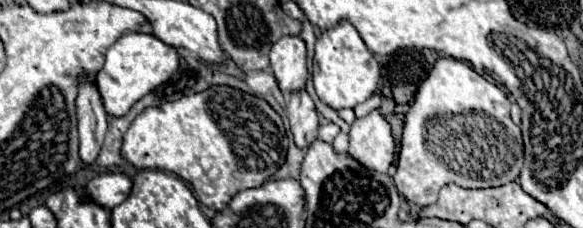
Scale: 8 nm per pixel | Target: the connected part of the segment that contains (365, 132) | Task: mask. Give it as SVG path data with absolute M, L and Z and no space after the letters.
M373 111L351 125L349 155L369 171L387 173L395 157L395 141L389 123L379 111Z

